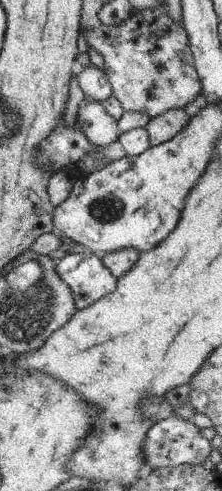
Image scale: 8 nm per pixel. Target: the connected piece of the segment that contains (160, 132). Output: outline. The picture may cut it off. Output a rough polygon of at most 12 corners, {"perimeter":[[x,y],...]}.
{"perimeter":[[167,109],[144,125],[149,145],[170,140],[187,125],[187,113]]}

